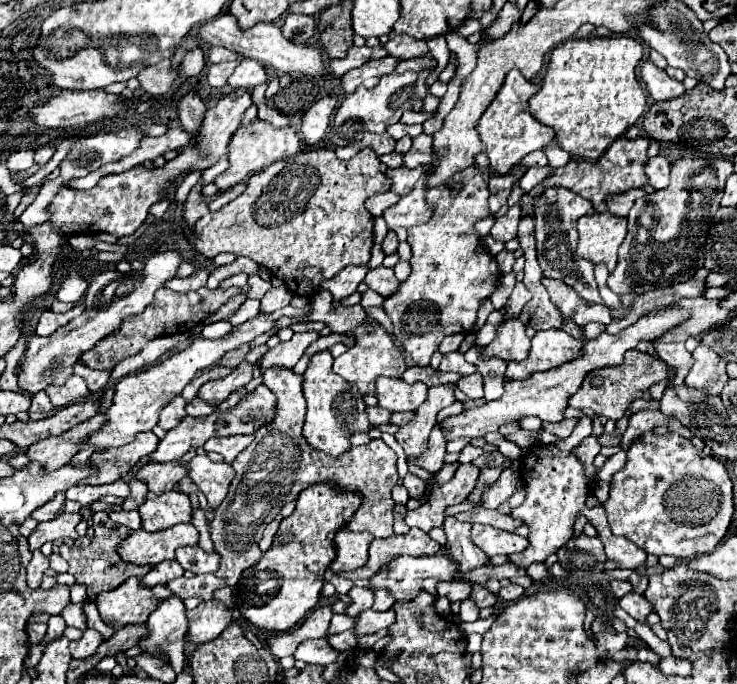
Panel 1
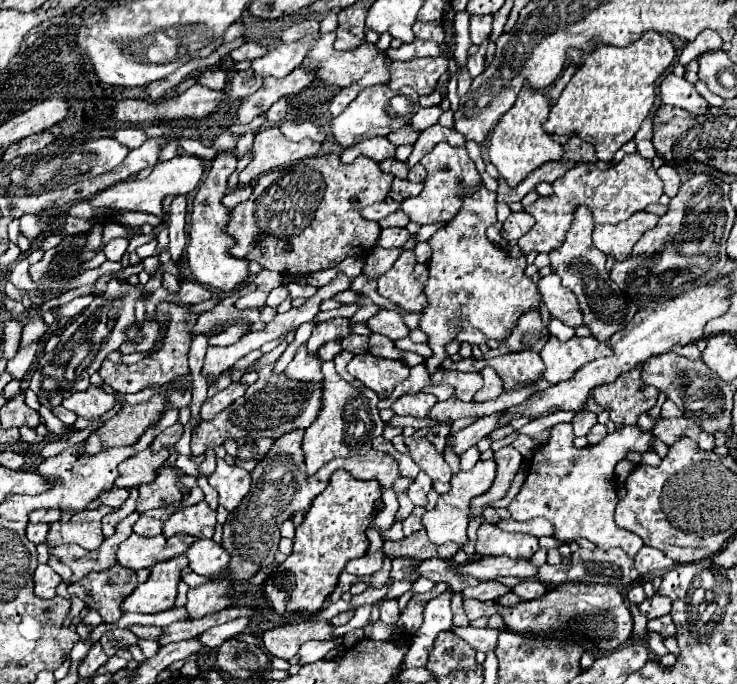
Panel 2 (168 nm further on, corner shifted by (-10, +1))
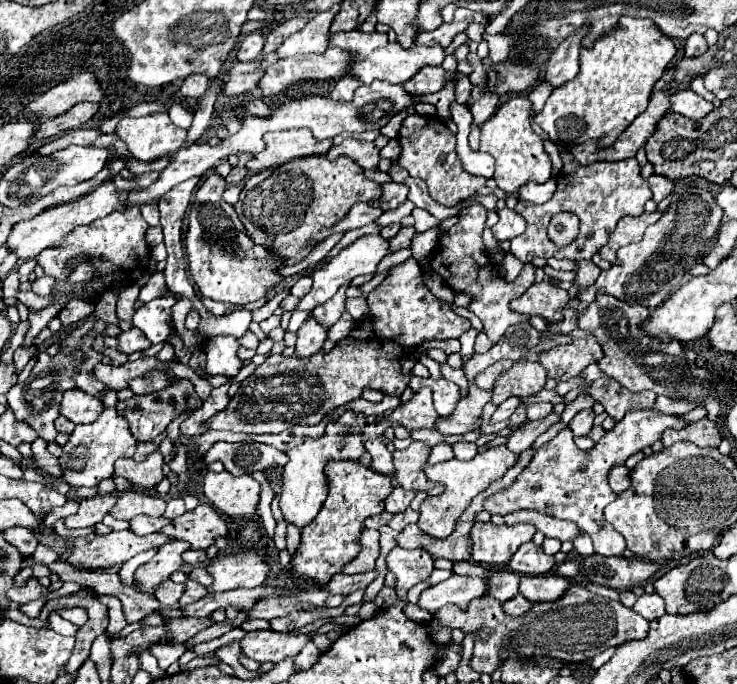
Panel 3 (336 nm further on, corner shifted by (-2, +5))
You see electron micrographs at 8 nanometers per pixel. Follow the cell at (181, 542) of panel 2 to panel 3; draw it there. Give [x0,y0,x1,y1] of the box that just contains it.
[68,530,174,570]

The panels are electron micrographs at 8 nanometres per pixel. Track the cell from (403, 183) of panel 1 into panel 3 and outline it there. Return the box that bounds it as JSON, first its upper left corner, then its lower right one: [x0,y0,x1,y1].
[374,182,408,210]

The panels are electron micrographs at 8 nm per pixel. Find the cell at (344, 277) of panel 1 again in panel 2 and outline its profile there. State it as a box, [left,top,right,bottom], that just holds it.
[362,246,402,278]

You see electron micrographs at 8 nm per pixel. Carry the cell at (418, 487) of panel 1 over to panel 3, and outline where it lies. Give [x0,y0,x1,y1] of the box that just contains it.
[386,486,416,514]

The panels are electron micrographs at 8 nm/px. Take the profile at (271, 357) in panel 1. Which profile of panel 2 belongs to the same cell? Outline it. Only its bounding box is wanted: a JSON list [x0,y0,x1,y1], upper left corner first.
[306,318,350,354]

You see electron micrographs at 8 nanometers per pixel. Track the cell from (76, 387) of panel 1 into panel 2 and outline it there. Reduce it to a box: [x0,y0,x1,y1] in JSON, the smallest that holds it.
[62,386,116,420]

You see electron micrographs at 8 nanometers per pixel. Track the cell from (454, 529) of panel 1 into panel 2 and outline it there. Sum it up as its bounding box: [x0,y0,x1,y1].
[470,448,522,518]

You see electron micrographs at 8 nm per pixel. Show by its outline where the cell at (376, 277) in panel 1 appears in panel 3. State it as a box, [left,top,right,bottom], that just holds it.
[204,258,470,434]

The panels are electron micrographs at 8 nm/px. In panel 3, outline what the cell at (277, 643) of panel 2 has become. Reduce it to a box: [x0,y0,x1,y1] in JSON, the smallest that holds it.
[240,630,312,664]

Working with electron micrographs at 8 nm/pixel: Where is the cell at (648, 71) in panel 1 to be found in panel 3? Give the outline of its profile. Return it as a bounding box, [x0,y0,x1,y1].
[670,86,714,120]

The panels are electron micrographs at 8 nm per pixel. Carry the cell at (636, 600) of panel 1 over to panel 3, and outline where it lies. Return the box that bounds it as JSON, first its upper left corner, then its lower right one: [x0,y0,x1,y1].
[634,594,664,620]

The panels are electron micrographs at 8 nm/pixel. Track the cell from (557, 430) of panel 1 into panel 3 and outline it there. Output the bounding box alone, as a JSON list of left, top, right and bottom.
[568,410,594,436]

